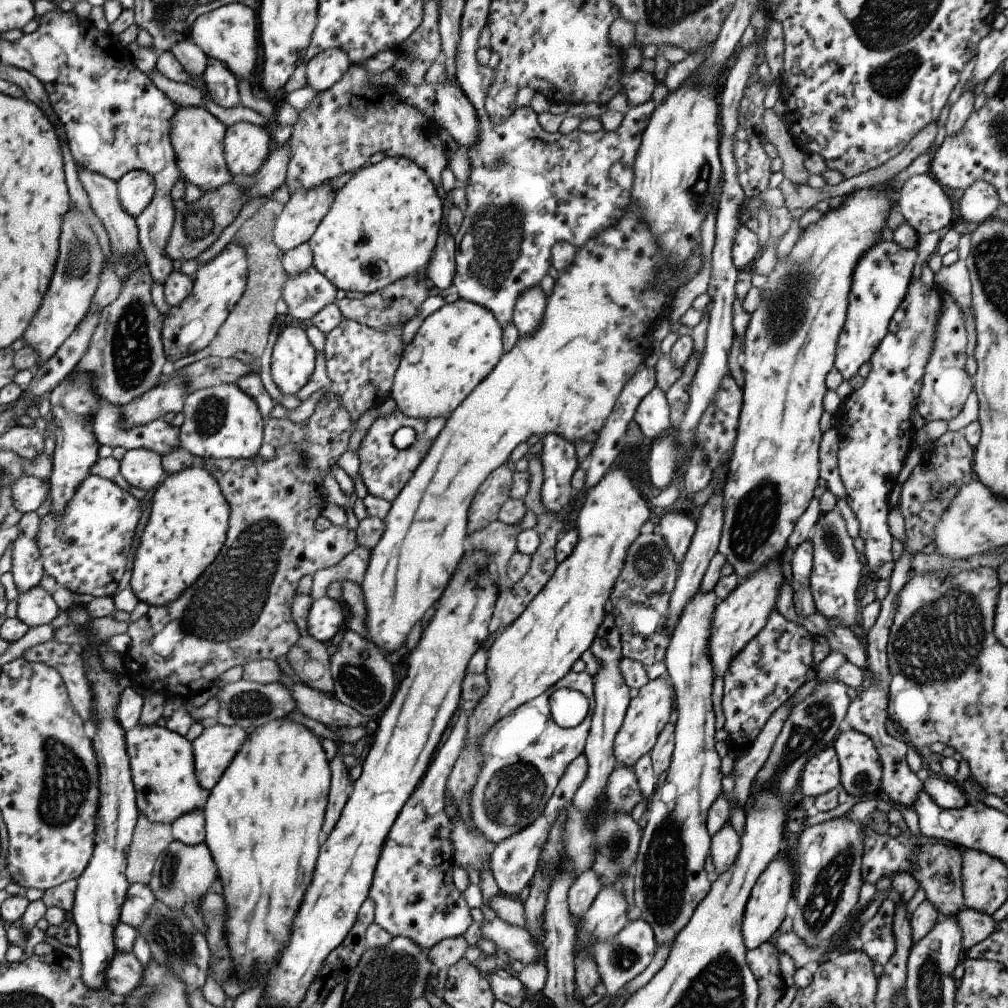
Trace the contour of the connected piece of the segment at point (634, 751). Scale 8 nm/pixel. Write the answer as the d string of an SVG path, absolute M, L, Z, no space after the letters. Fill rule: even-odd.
M664 678L649 680L642 689L635 691L628 706L622 727L614 740L614 757L618 766L634 766L642 756L649 754L656 745L658 734L668 724L675 710L672 684Z

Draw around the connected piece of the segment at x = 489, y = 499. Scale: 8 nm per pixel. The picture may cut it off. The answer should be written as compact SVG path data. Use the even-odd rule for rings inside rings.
M509 462L498 466L476 492L468 512L468 534L486 528L498 519L502 504L510 499L514 466Z

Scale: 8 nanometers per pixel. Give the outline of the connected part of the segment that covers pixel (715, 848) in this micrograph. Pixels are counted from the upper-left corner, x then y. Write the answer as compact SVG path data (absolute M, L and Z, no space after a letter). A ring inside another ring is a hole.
M726 824L711 837L711 840L711 855L714 860L715 874L720 876L728 868L732 868L736 862L742 848L741 836L731 824Z

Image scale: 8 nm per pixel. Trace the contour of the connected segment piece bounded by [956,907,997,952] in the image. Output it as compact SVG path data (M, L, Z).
M965 907L957 916L958 926L962 930L962 948L964 952L986 940L997 922L994 922L992 915L984 914Z

